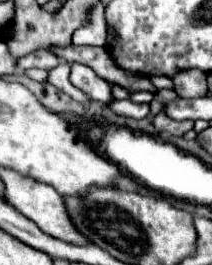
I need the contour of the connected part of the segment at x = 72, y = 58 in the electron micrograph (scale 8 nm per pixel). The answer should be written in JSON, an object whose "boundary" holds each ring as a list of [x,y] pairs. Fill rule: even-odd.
{"boundary":[[[69,45],[69,47],[59,47],[55,49],[55,53],[59,57],[63,57],[67,63],[83,63],[93,67],[103,79],[107,79],[109,83],[115,83],[127,91],[149,91],[149,93],[157,93],[157,87],[151,83],[151,79],[147,77],[131,77],[129,73],[125,73],[123,69],[119,69],[111,57],[109,51],[105,47],[77,47],[77,45]]]}

